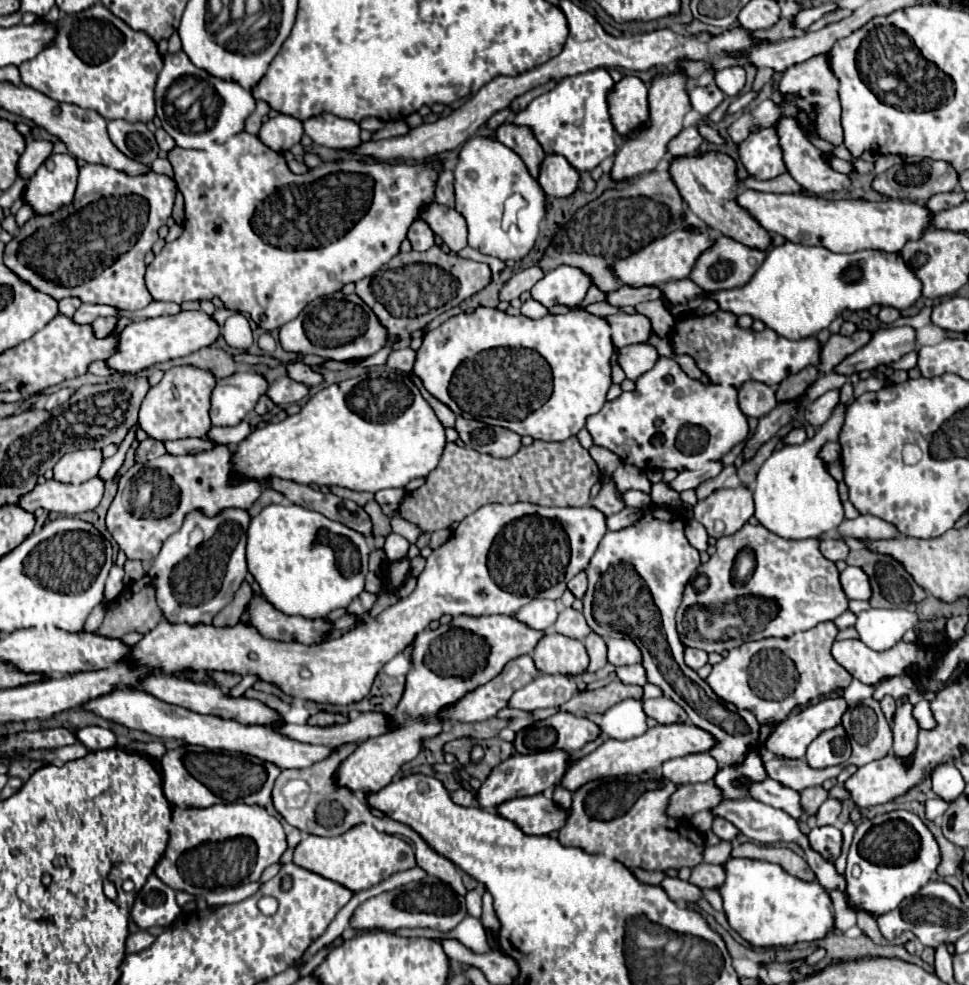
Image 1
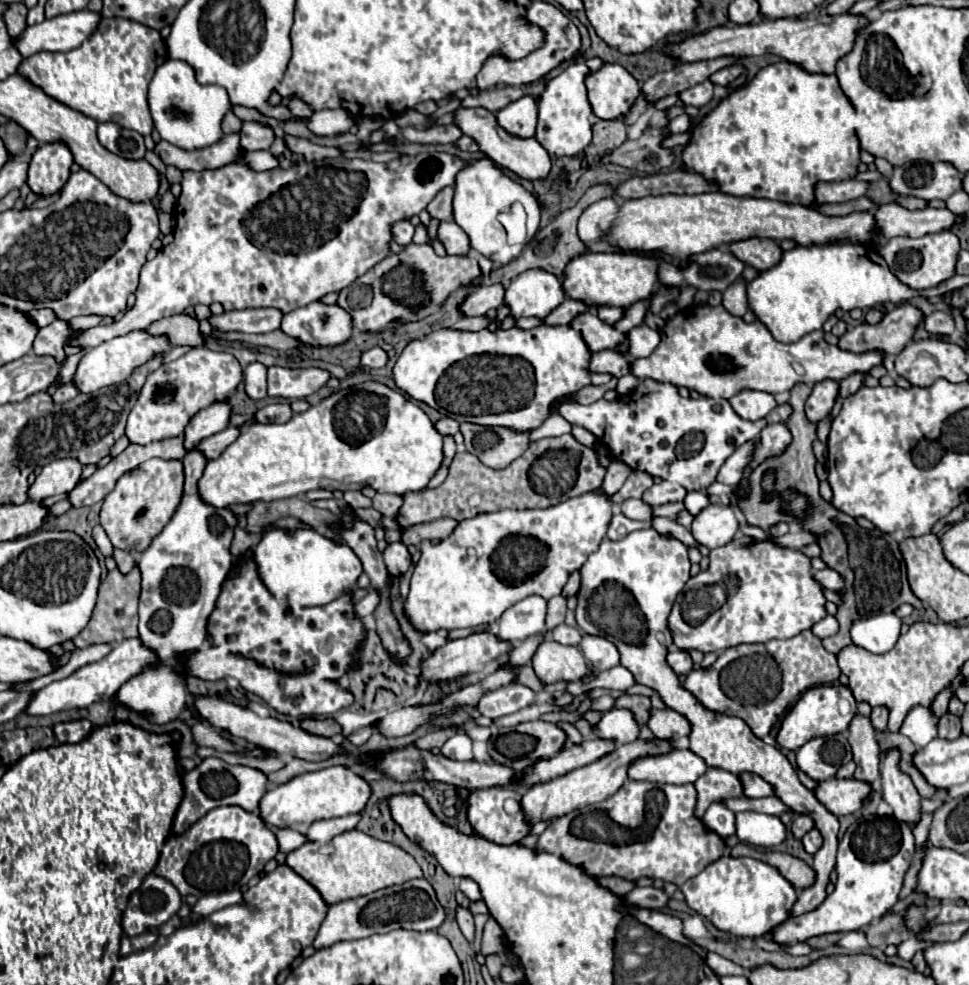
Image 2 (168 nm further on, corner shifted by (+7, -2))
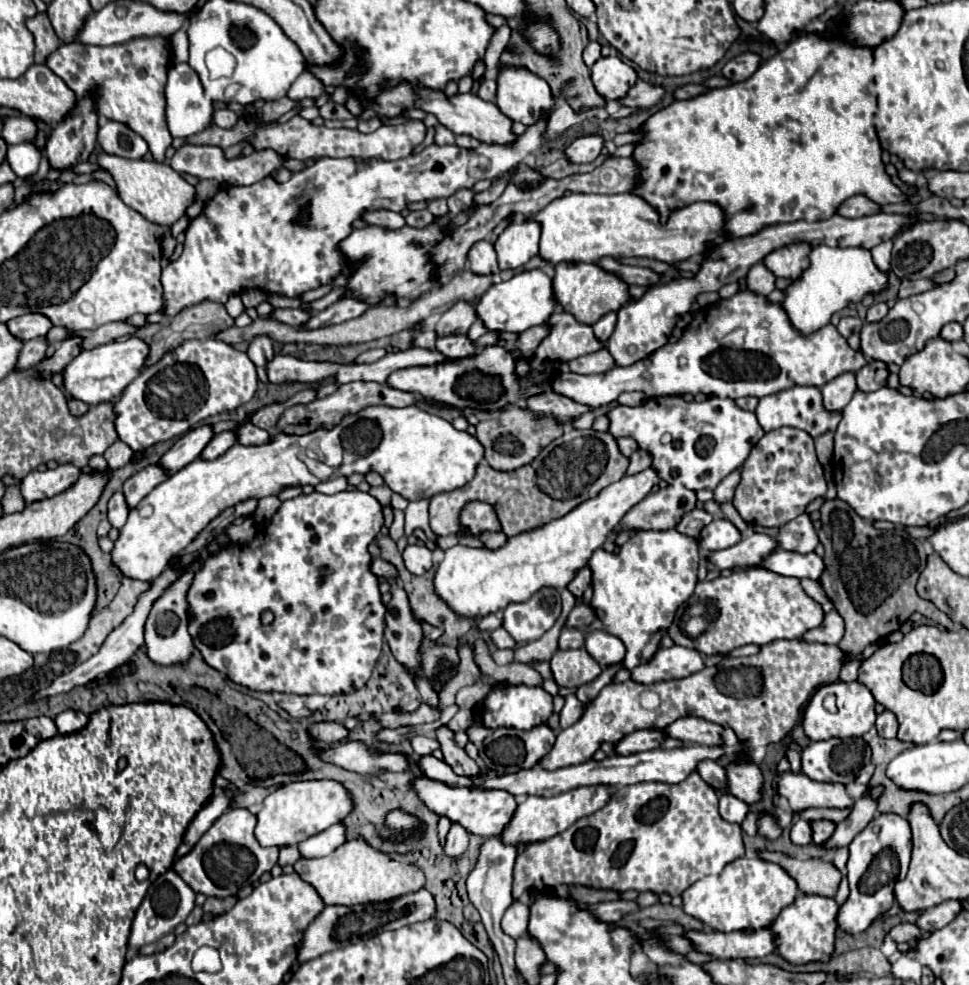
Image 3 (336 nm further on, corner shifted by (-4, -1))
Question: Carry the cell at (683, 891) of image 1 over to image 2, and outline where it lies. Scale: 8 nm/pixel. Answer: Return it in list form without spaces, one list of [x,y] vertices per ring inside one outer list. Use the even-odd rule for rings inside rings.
[[[646,886],[646,888],[634,888],[630,894],[624,896],[624,902],[630,906],[640,908],[652,908],[652,910],[664,910],[668,904],[668,894],[662,888]]]

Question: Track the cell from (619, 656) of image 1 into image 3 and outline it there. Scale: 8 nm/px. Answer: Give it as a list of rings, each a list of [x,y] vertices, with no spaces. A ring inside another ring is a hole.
[[[601,629],[585,633],[585,649],[601,667],[619,663],[625,657],[623,641]]]

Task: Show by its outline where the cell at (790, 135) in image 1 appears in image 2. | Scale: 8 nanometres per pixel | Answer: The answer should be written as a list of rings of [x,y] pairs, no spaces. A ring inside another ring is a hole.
[[[842,180],[842,182],[816,182],[814,186],[814,194],[816,200],[822,202],[844,202],[844,200],[852,200],[858,196],[864,196],[866,192],[866,182],[858,182],[858,180]]]

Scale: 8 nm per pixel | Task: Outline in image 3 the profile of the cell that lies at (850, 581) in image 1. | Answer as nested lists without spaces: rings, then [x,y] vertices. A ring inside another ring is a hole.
[[[777,549],[771,555],[767,555],[765,559],[761,559],[761,563],[757,563],[757,567],[769,569],[769,571],[783,575],[783,577],[819,579],[823,573],[823,559],[817,553],[801,555],[795,551]]]

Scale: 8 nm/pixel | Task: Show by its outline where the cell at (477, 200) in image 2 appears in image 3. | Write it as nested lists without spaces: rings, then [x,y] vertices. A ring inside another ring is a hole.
[[[511,219],[509,227],[495,243],[499,269],[519,269],[539,251],[539,227],[535,223],[517,223]]]

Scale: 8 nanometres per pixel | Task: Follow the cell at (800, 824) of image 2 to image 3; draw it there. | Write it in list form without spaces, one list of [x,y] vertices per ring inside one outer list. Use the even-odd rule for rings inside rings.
[[[799,819],[793,827],[791,827],[791,833],[789,833],[791,841],[795,845],[809,845],[813,843],[811,841],[811,825],[805,821],[805,819]]]

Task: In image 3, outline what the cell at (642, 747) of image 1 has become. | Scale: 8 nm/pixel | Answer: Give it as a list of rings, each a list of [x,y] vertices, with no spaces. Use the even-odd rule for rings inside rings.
[[[579,787],[575,791],[559,793],[553,797],[531,797],[529,795],[525,801],[521,801],[517,805],[511,821],[499,835],[499,841],[503,845],[511,845],[511,847],[527,847],[537,841],[547,841],[547,839],[563,833],[567,827],[571,827],[581,817],[595,813],[599,807],[603,807],[603,803],[607,803],[607,799],[609,799],[607,787]]]

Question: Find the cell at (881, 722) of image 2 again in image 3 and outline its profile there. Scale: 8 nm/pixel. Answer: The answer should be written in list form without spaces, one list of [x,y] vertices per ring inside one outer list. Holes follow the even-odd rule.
[[[883,711],[879,717],[877,717],[877,733],[885,739],[893,739],[897,737],[897,729],[899,729],[899,723],[897,723],[897,717],[891,713],[891,711]]]

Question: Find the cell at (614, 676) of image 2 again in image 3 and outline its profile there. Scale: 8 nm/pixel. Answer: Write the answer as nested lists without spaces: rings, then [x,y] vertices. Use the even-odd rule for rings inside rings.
[[[669,647],[669,649],[659,649],[655,655],[637,665],[631,673],[631,679],[643,685],[667,681],[667,679],[679,679],[683,675],[691,675],[695,671],[701,671],[705,667],[703,657],[695,649],[687,647]]]

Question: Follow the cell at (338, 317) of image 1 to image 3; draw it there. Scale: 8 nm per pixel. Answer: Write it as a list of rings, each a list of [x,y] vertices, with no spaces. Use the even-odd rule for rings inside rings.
[[[273,309],[273,313],[269,315],[269,319],[285,323],[285,325],[291,325],[291,327],[303,325],[309,317],[311,317],[311,313],[301,311],[301,309]]]

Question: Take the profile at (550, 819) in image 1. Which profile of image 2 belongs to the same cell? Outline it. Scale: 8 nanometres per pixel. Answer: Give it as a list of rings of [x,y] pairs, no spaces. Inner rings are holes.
[[[510,788],[474,790],[470,794],[468,820],[476,834],[496,844],[514,844],[530,834],[532,824],[526,820],[520,808],[514,814],[506,812],[504,804],[508,798],[516,802],[522,800],[520,792]]]

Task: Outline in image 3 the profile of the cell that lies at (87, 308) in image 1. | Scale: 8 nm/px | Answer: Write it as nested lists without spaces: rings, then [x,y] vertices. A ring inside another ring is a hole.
[[[43,337],[23,343],[23,349],[17,355],[15,369],[33,369],[33,367],[37,367],[39,361],[43,361],[43,351],[45,349],[47,349],[47,343],[45,343]]]

